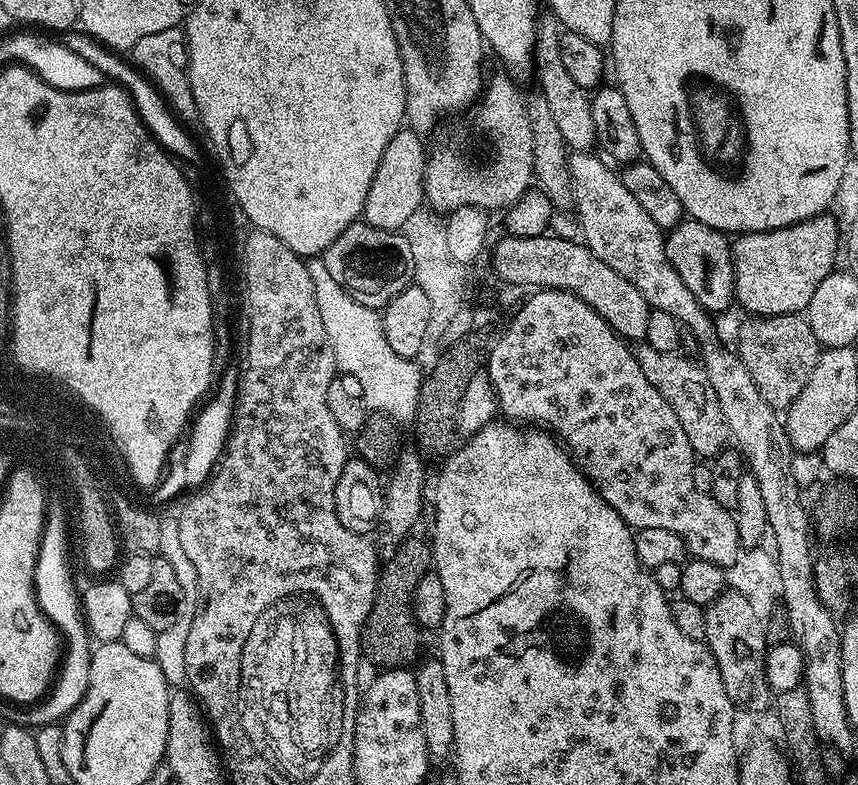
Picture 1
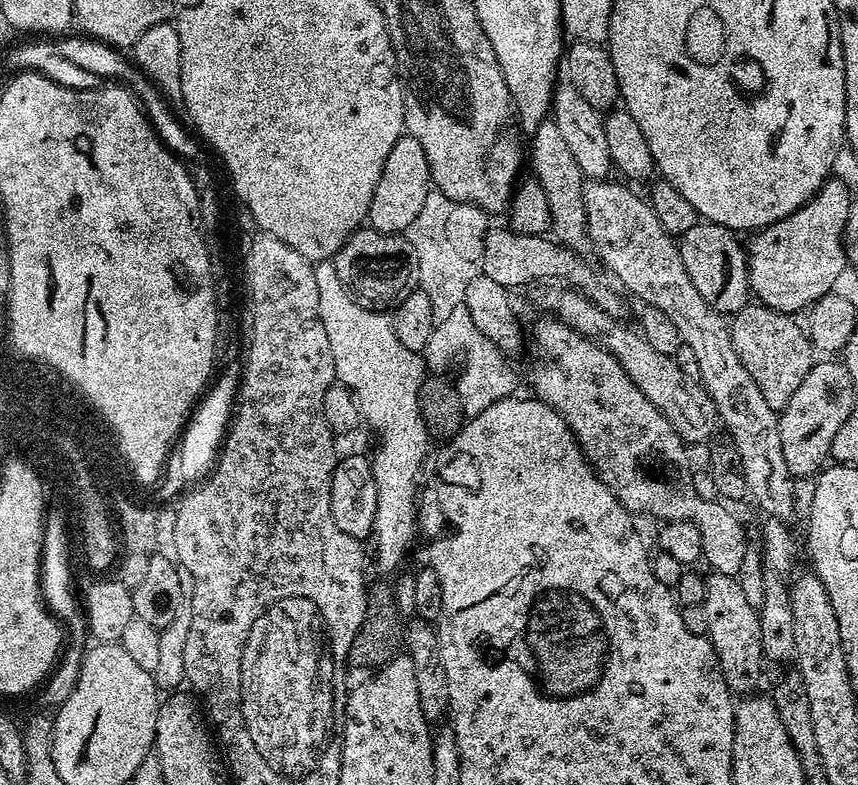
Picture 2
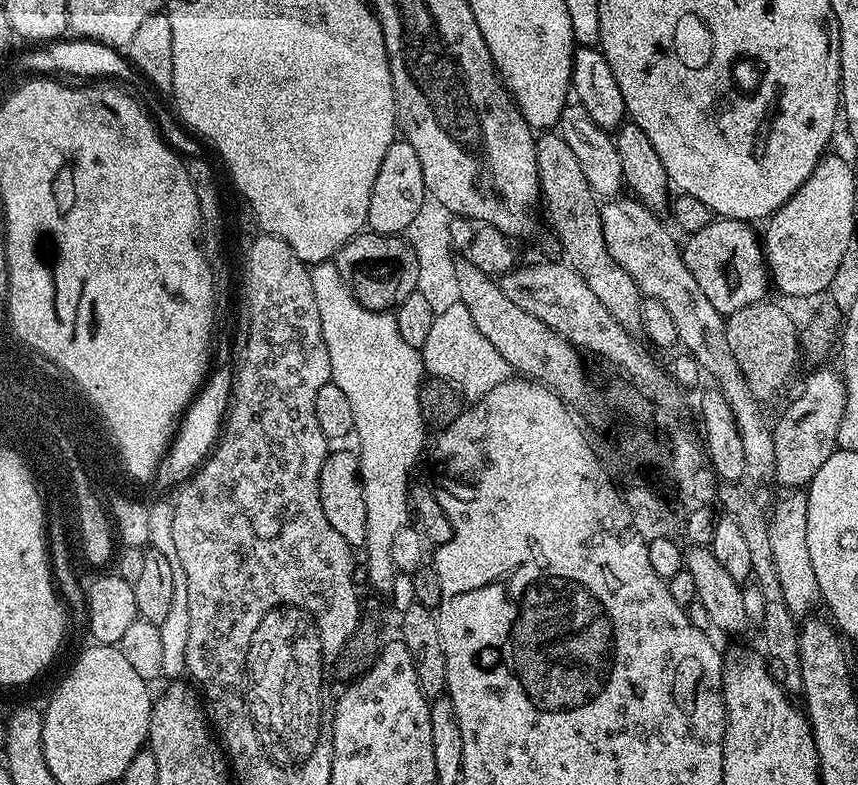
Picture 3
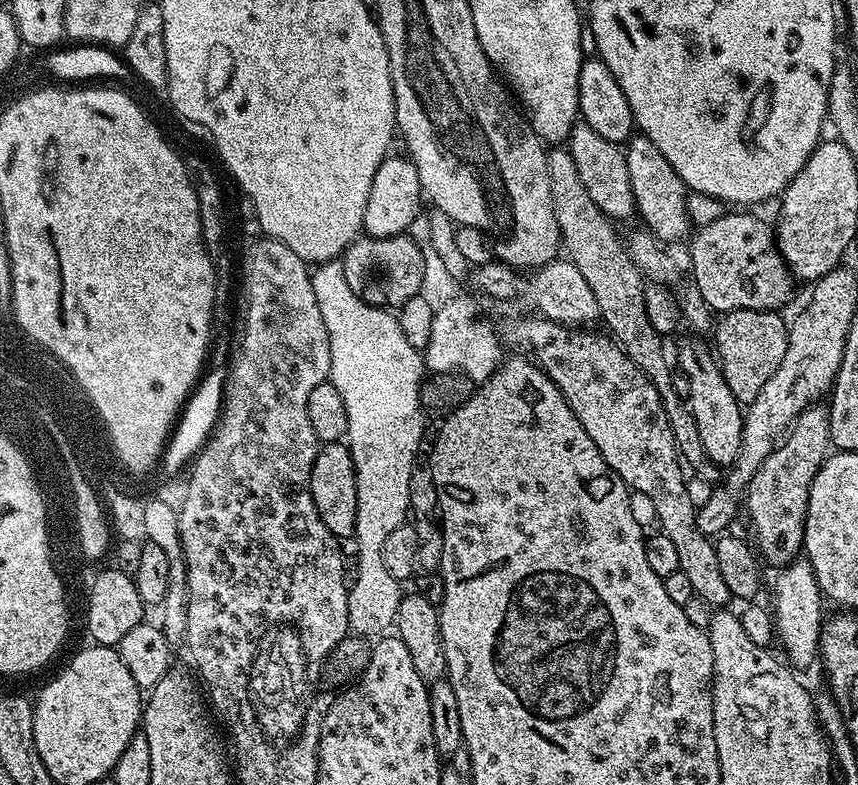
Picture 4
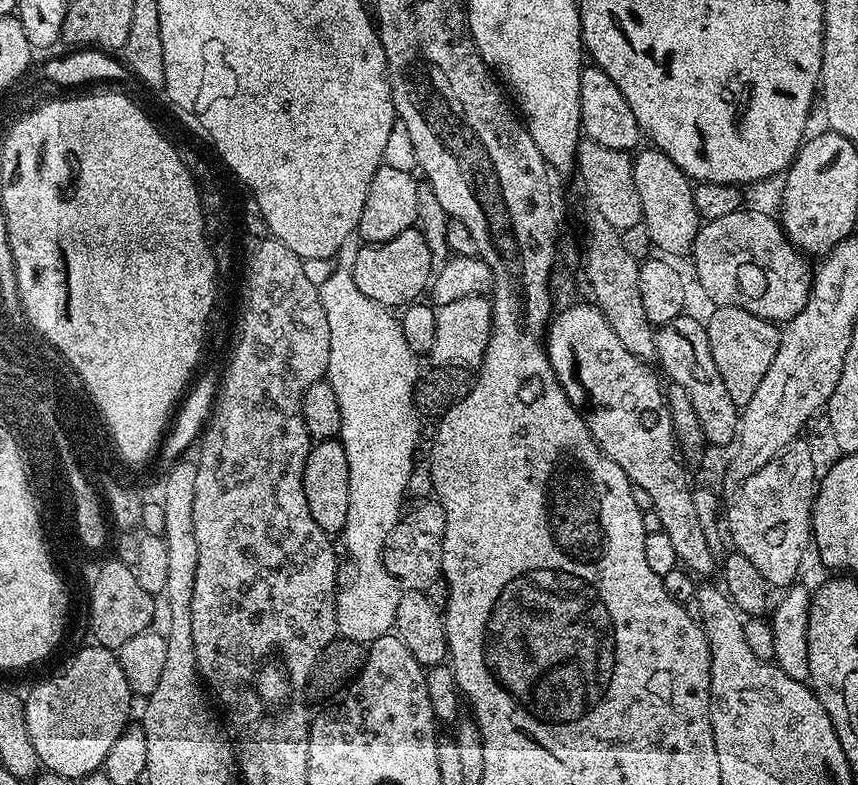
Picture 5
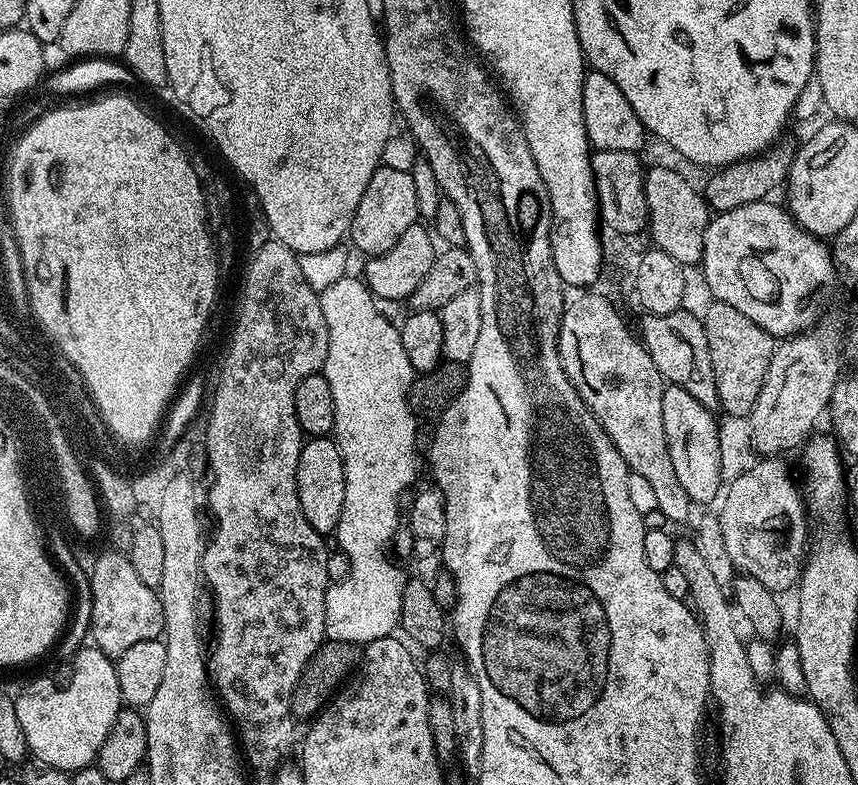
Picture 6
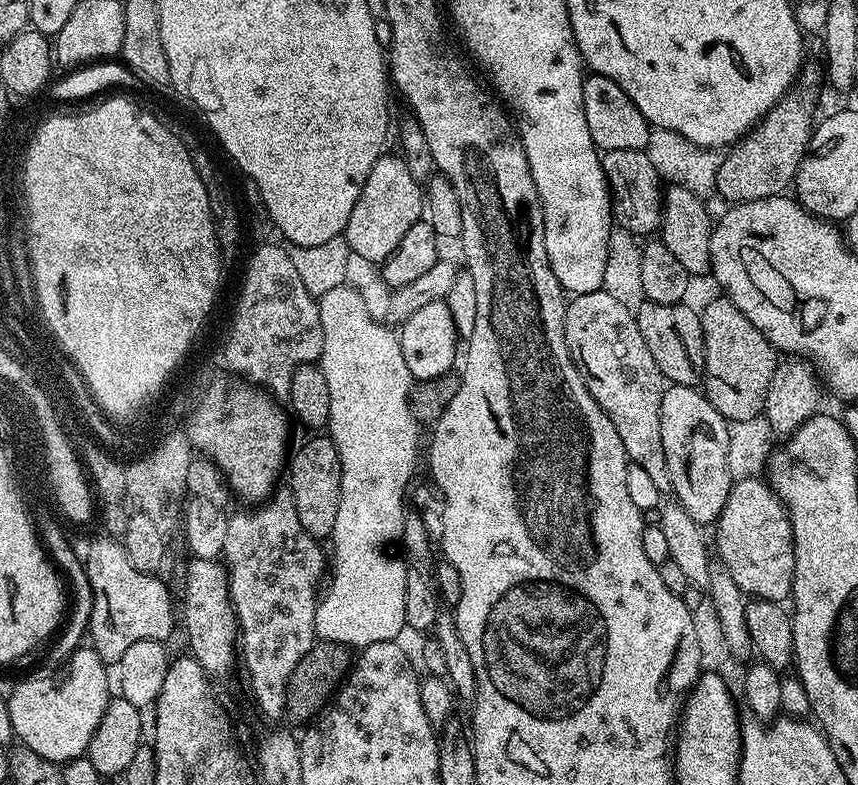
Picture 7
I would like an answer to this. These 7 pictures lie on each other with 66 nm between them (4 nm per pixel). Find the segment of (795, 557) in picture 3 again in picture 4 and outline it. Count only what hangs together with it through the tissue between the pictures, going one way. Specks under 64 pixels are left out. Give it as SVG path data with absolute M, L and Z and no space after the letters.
M797 558L793 560L791 564L783 565L783 567L781 567L777 572L780 573L778 573L776 576L776 608L774 607L774 619L776 622L775 635L778 637L778 644L780 640L781 646L784 647L785 654L788 655L788 657L786 657L787 663L791 665L791 667L795 669L797 673L804 674L804 671L806 671L812 663L817 663L818 660L818 653L820 651L820 629L826 619L826 611L824 612L824 604L826 605L826 600L821 593L820 587L818 586L818 578L814 574L814 570L806 558Z

